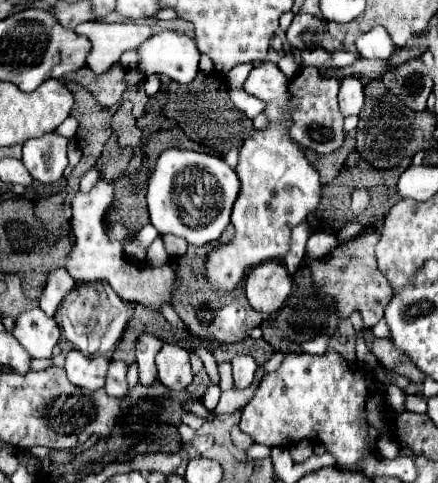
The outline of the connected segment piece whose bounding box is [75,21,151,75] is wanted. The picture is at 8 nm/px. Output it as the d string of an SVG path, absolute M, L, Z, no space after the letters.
M87 21L75 27L77 35L85 35L91 41L91 51L87 55L87 67L101 75L115 63L125 51L135 51L139 45L151 37L149 25L123 23L111 25L103 21Z

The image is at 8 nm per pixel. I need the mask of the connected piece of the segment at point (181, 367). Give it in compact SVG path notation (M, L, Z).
M165 343L157 353L159 381L175 391L187 389L193 381L193 371L189 363L189 353L177 343Z

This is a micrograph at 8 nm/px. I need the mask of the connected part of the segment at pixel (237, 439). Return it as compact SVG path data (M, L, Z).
M235 425L235 427L231 429L231 441L233 441L233 445L239 447L239 449L247 449L247 447L253 445L253 439L249 439L249 435L241 433L241 431L239 431L239 425Z

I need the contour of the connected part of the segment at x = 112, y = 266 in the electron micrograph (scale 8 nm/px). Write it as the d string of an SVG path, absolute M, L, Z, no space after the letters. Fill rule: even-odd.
M99 179L93 191L77 193L73 199L73 219L71 227L75 233L75 245L67 257L65 269L75 281L97 281L103 277L111 287L125 299L133 303L143 303L145 307L153 307L155 311L161 309L163 303L171 303L173 291L177 287L177 275L169 265L149 267L145 261L131 261L127 259L123 245L119 241L109 241L103 227L103 215L113 201L113 185L111 181Z

